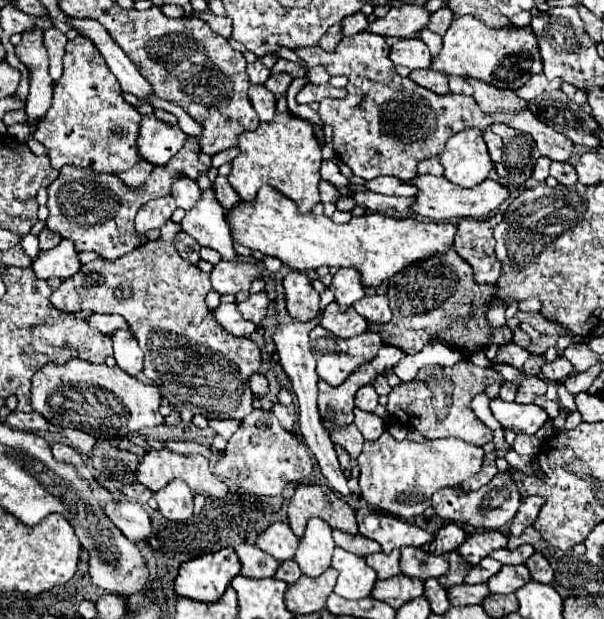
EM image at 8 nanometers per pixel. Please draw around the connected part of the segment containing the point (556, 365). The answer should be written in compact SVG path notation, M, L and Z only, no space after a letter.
M560 356L558 360L554 360L554 362L548 362L544 368L542 368L542 374L544 374L544 378L546 380L550 380L550 382L562 382L566 376L570 376L574 372L574 368L572 368L572 364L564 358L564 356Z

